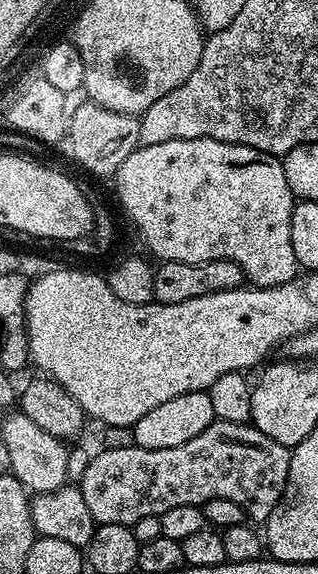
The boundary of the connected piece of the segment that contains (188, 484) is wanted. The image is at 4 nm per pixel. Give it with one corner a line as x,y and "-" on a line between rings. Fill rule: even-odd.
214,420
207,428
203,428
203,432
199,432
199,436
194,436
191,440
187,440
187,444
175,444
175,448
143,448
134,444
131,448
111,448
107,452
99,452
92,455
90,462
87,464
86,471
79,481
79,487
83,494
84,503
87,504
88,511
97,524
119,524
132,528
136,522
143,520
143,516
155,516
160,518
163,512
167,512
167,508
179,508
179,504
191,504
192,506
204,506
207,500
235,500
235,504
239,504
245,509
246,515
254,523
264,524
271,516
271,512
275,508
275,504
279,504
279,500
285,491
287,484
287,472
289,471
289,455
290,447
279,444
275,440
271,440
263,432
259,432
257,427
249,422
240,422
239,424
231,424
230,422
218,422

